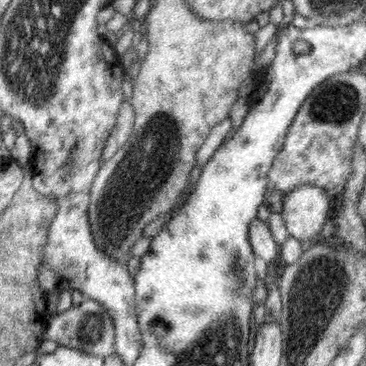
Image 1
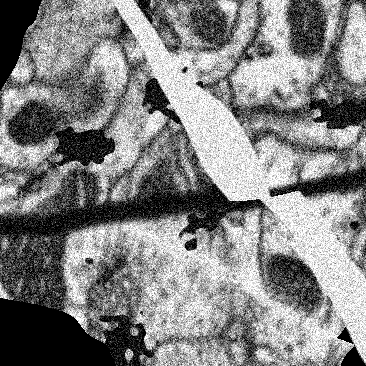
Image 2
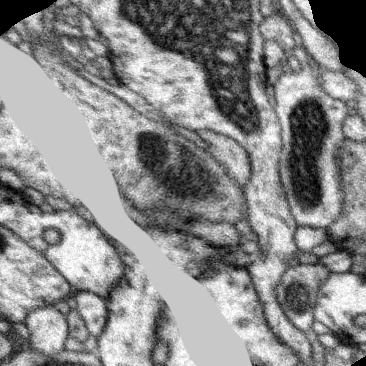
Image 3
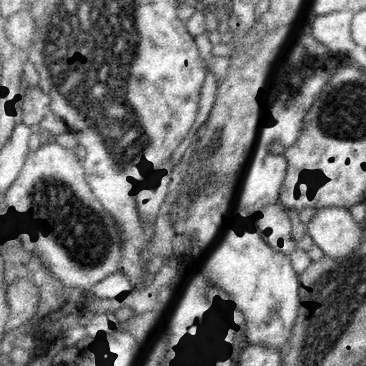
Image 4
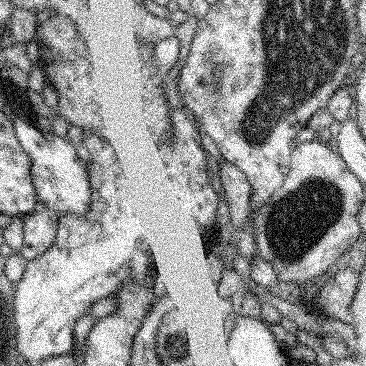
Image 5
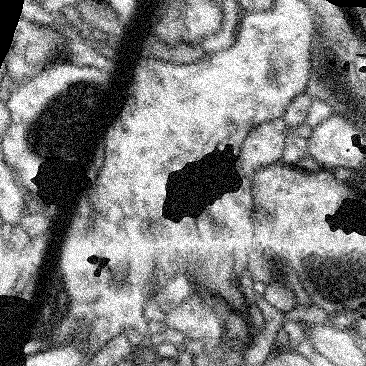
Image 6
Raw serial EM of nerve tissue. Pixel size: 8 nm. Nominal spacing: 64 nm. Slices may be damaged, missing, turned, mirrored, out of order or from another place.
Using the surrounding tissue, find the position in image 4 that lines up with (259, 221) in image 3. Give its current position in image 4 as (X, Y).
(151, 247)

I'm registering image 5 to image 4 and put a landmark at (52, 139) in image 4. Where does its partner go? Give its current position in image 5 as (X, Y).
(321, 134)

